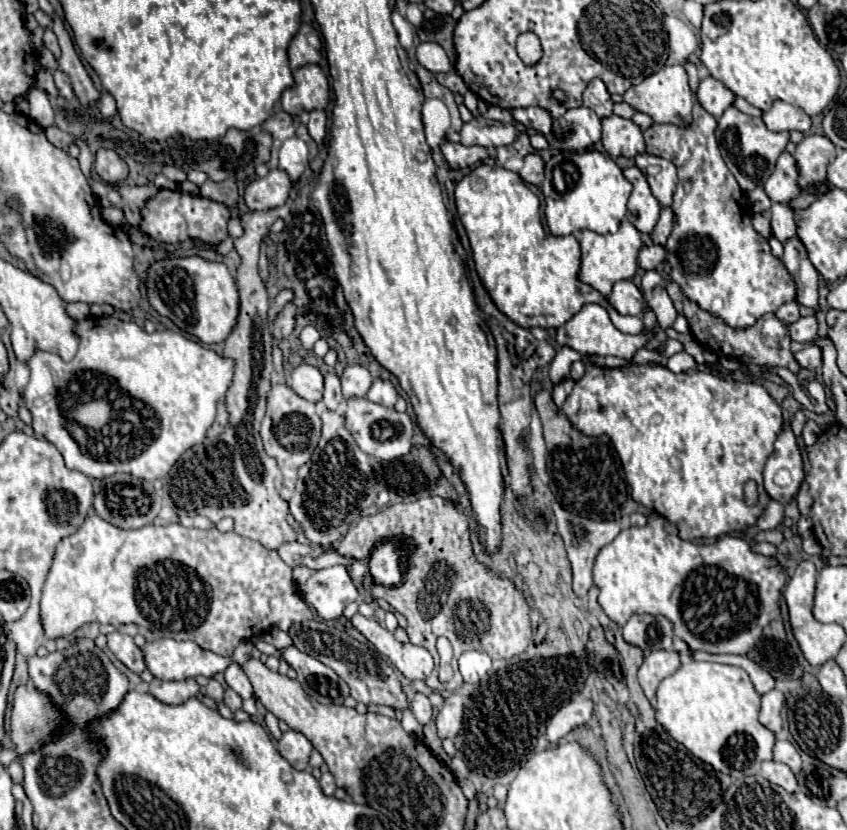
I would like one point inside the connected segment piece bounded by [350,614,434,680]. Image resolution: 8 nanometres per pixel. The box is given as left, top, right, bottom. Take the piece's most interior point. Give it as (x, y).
(415, 662)

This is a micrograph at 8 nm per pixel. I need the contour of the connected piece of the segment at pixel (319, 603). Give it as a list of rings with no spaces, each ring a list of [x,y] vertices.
[[[330,566],[318,570],[300,586],[304,600],[324,618],[336,620],[342,616],[346,604],[358,598],[358,590],[352,584],[346,566]]]

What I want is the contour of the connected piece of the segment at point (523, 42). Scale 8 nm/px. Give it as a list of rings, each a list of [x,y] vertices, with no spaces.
[[[522,32],[516,40],[516,50],[518,50],[518,56],[528,64],[538,62],[542,58],[542,48],[534,32]]]

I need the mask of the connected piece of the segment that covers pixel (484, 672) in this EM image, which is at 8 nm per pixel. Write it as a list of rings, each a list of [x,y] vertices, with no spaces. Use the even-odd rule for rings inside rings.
[[[470,650],[466,654],[460,656],[458,660],[460,664],[460,674],[464,678],[464,682],[480,682],[488,676],[488,670],[492,666],[492,660],[486,652],[480,652],[480,650]]]

